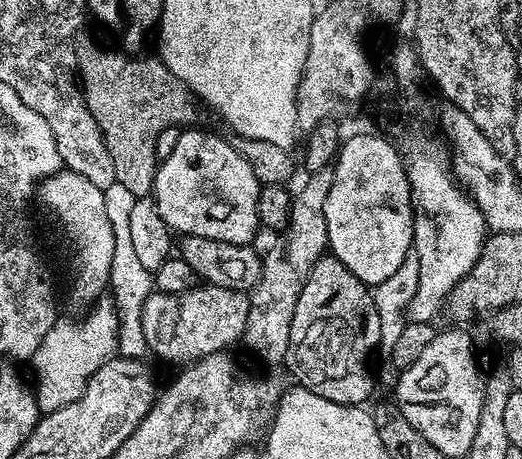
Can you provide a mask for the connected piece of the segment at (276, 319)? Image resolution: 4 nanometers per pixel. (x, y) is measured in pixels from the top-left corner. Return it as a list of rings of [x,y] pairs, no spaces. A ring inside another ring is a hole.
[[[331,166],[312,170],[306,175],[307,183],[299,191],[296,189],[291,199],[287,227],[274,235],[275,243],[267,251],[262,251],[263,267],[257,284],[249,291],[248,322],[241,346],[256,354],[267,366],[286,363],[289,327],[293,325],[293,312],[297,312],[297,296],[301,296],[301,288],[305,288],[313,264],[328,253],[325,200],[329,200],[334,175]]]

